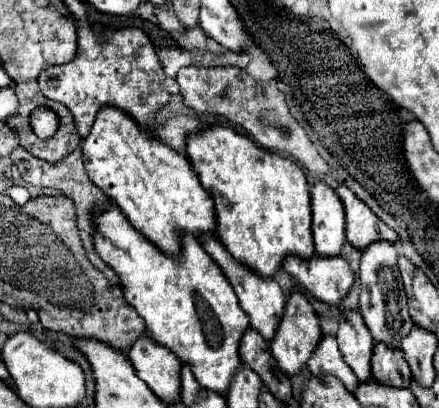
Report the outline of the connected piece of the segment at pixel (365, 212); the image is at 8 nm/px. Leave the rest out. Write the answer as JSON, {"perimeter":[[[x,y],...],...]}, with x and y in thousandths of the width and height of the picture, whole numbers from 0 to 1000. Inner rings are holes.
{"perimeter":[[[774,453],[765,473],[788,512],[788,586],[806,610],[829,615],[856,591],[907,596],[907,571],[875,551],[866,532],[852,527],[852,517],[843,517],[843,507],[825,498],[793,458]]]}

